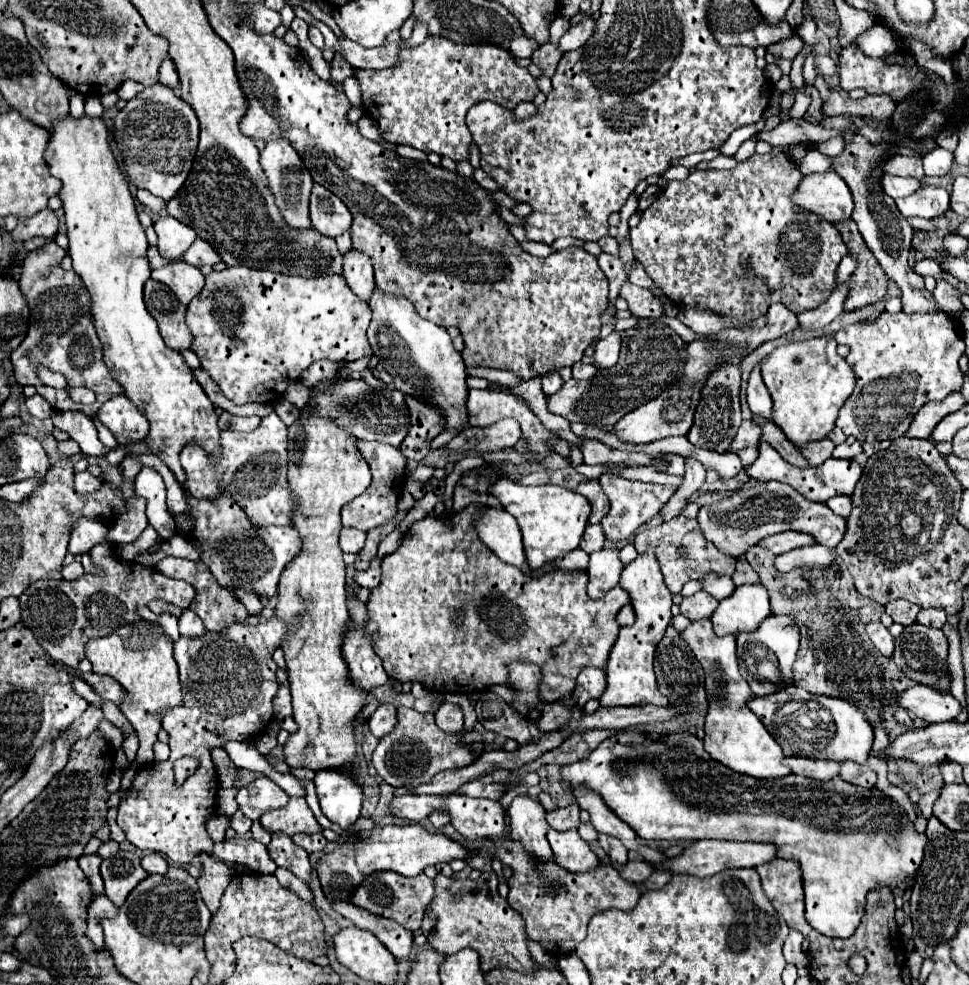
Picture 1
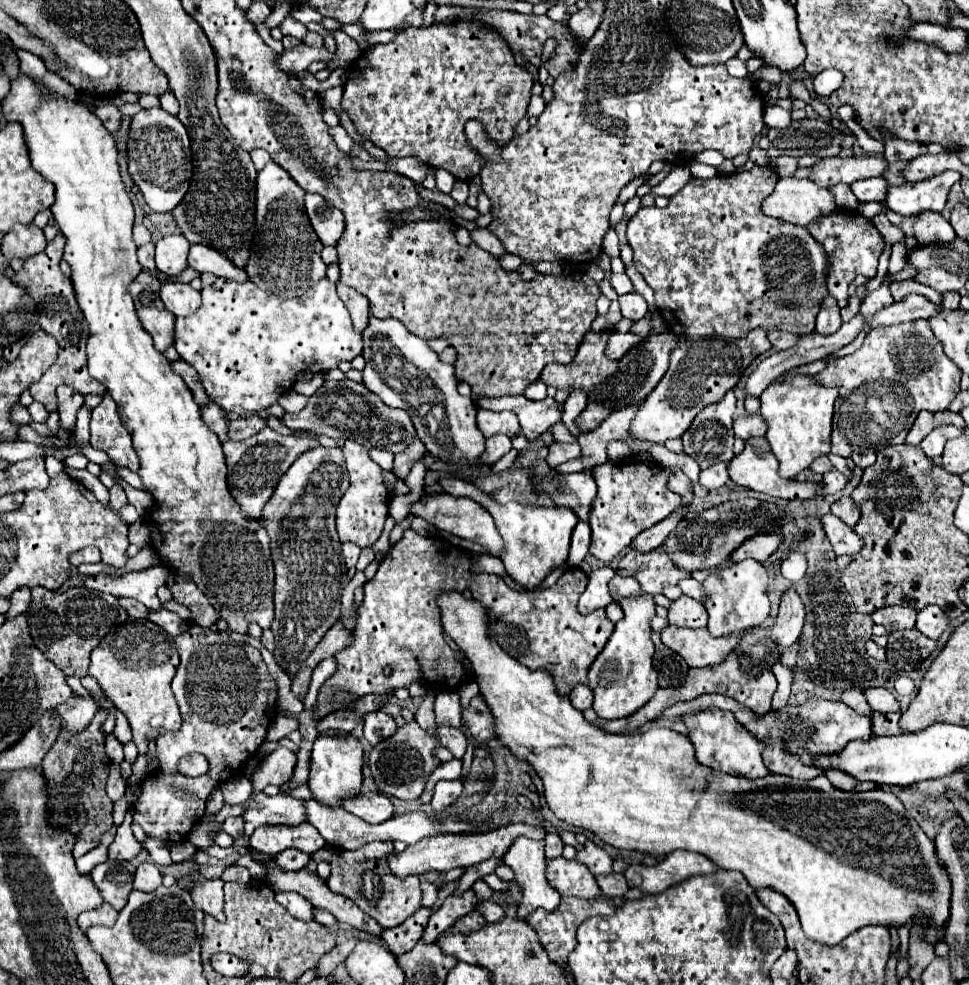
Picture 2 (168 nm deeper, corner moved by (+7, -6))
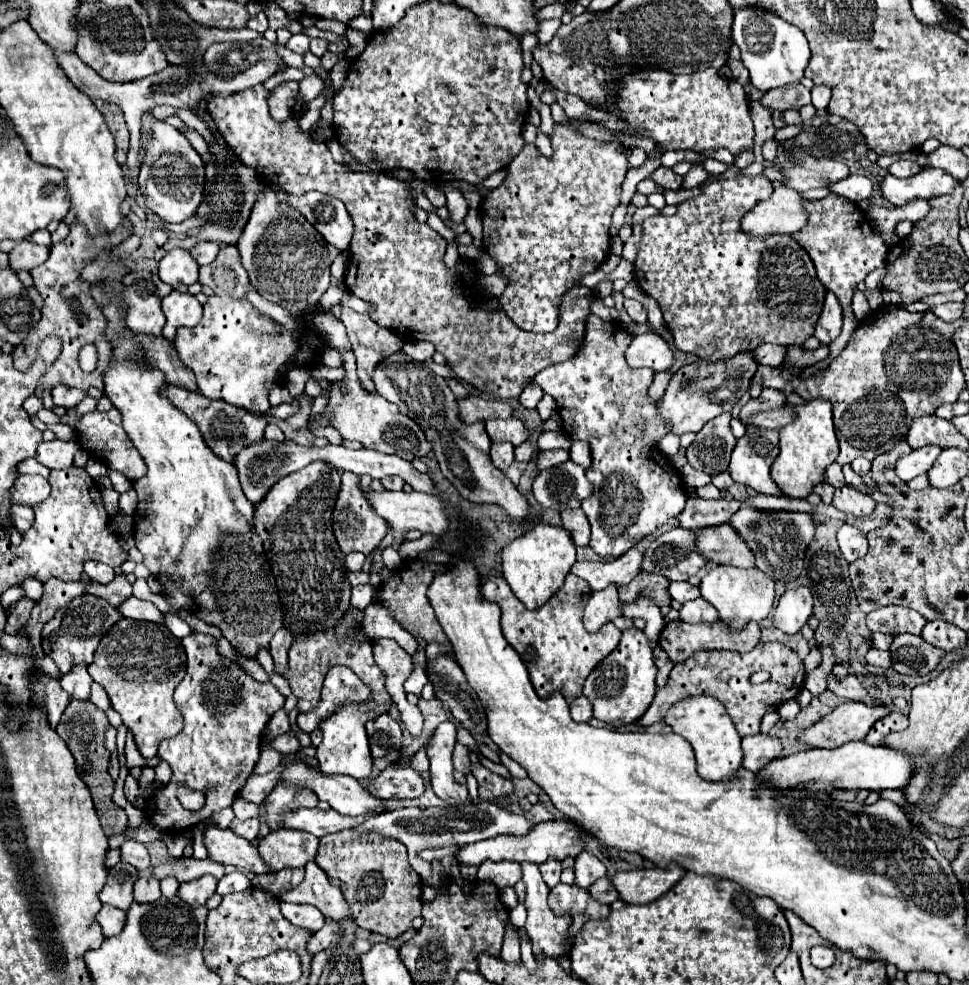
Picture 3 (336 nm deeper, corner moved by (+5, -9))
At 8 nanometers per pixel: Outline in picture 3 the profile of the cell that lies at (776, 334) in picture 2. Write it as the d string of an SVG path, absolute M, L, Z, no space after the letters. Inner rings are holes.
M758 345L754 351L750 351L758 365L768 365L768 367L780 367L784 363L784 347L780 345Z

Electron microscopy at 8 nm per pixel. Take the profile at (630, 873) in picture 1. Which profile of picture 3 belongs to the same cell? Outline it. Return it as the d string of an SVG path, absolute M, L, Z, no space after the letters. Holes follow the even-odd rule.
M598 879L592 887L588 887L588 891L590 891L590 895L592 895L592 899L596 899L598 903L604 903L604 905L612 905L614 901L618 901L618 893L616 893L616 889L612 887L612 883L610 883L610 879Z

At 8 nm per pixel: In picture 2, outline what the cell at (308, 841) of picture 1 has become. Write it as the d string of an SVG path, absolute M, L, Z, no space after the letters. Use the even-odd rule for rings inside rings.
M288 848L286 852L280 852L276 856L278 868L282 868L286 872L288 870L302 870L308 866L308 862L310 862L310 856L306 856L304 852L298 852L296 848Z

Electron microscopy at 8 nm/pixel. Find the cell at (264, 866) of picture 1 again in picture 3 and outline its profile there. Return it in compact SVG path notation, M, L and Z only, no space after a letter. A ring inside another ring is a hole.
M232 871L232 873L228 873L228 875L224 875L224 877L220 879L216 893L224 897L224 895L228 895L228 893L246 891L248 887L252 887L250 879L248 879L246 875L242 875L242 873L238 873L238 871Z

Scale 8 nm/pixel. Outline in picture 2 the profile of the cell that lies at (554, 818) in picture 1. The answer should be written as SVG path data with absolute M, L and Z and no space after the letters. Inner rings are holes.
M546 832L546 858L556 858L562 854L562 848L564 848L564 842L560 838L558 832Z

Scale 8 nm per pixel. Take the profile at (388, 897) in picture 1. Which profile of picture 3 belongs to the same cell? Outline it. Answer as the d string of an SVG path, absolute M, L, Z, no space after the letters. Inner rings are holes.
M352 829L338 831L320 839L316 863L328 873L328 877L342 881L340 889L350 905L350 917L366 931L396 939L410 929L412 919L420 915L420 875L412 871L406 847L400 841L380 839L380 835L368 835L368 839L360 839L360 835L352 835Z

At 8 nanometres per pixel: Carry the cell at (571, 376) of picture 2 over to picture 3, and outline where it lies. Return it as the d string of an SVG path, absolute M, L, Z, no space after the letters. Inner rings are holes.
M588 315L586 337L580 351L572 359L560 365L546 367L532 379L534 385L542 387L544 393L554 397L560 409L564 433L572 441L586 441L590 445L592 465L586 471L586 477L592 483L594 491L588 499L584 499L582 509L592 527L590 547L600 557L624 555L640 539L654 533L658 527L670 523L672 519L676 519L682 513L688 499L678 469L658 449L658 441L670 431L668 431L668 423L664 423L664 419L660 419L660 413L656 411L658 403L648 397L654 371L648 367L630 369L624 359L624 351L628 343L632 343L632 339L634 335L628 333L620 321L602 321L596 315Z

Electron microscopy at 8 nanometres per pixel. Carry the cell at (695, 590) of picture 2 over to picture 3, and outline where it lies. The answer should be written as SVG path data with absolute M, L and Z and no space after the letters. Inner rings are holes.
M674 581L674 583L670 583L670 595L672 595L674 601L686 603L686 601L698 599L700 597L700 591L698 591L698 587L694 587L694 585L686 583L686 581L682 581L682 583Z

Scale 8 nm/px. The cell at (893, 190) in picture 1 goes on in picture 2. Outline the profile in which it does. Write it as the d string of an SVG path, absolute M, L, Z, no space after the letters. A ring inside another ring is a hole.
M866 178L850 184L850 188L860 202L882 202L888 192L888 182L884 178Z

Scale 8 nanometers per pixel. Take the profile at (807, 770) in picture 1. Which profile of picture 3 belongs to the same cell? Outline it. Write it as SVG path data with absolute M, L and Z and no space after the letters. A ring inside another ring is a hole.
M758 733L752 737L742 737L742 751L744 751L742 767L756 773L764 765L768 765L770 761L782 755L782 743L776 737Z

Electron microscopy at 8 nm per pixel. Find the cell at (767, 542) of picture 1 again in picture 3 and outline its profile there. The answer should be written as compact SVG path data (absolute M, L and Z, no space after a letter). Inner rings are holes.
M712 525L696 531L696 549L712 563L734 567L754 567L754 555L738 533L728 525Z

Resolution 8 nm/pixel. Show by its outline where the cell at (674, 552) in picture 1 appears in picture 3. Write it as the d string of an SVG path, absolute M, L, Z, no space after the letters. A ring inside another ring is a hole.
M640 573L636 575L636 579L632 579L630 585L626 587L618 587L620 593L620 601L632 603L638 597L648 597L654 605L662 607L662 605L670 605L670 595L668 595L668 579L660 577L660 575L650 575L650 573Z

